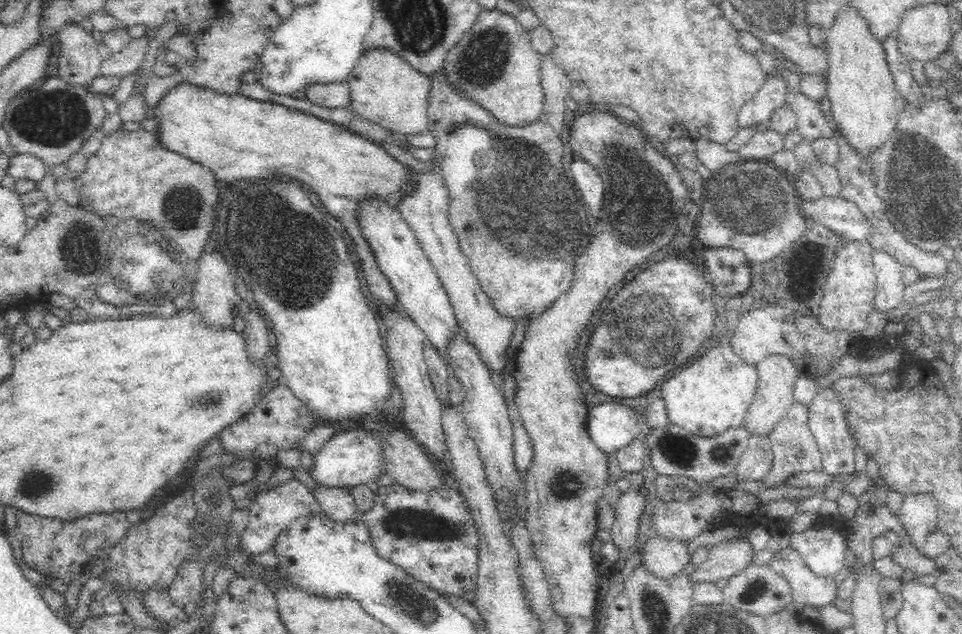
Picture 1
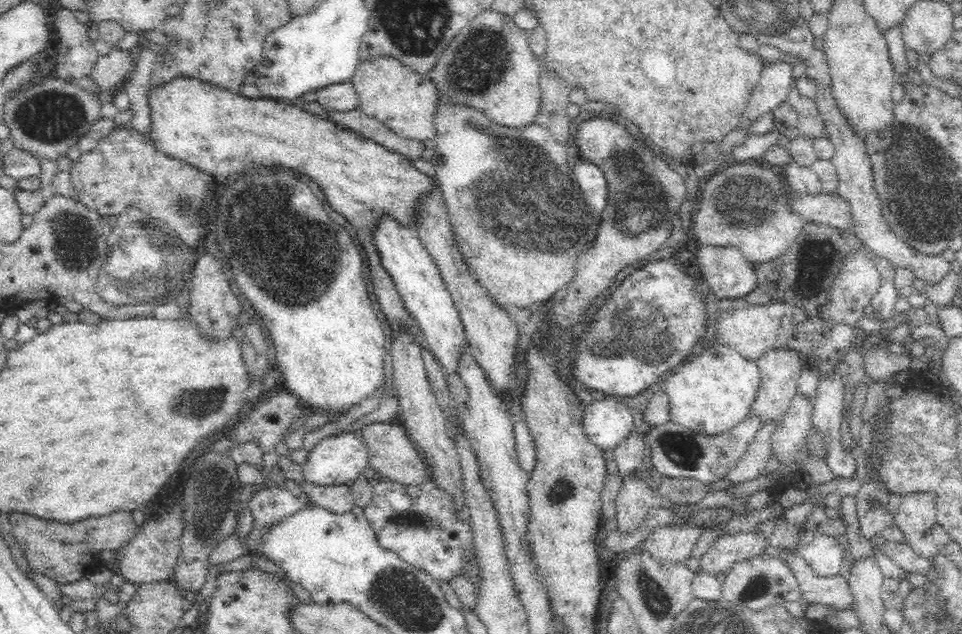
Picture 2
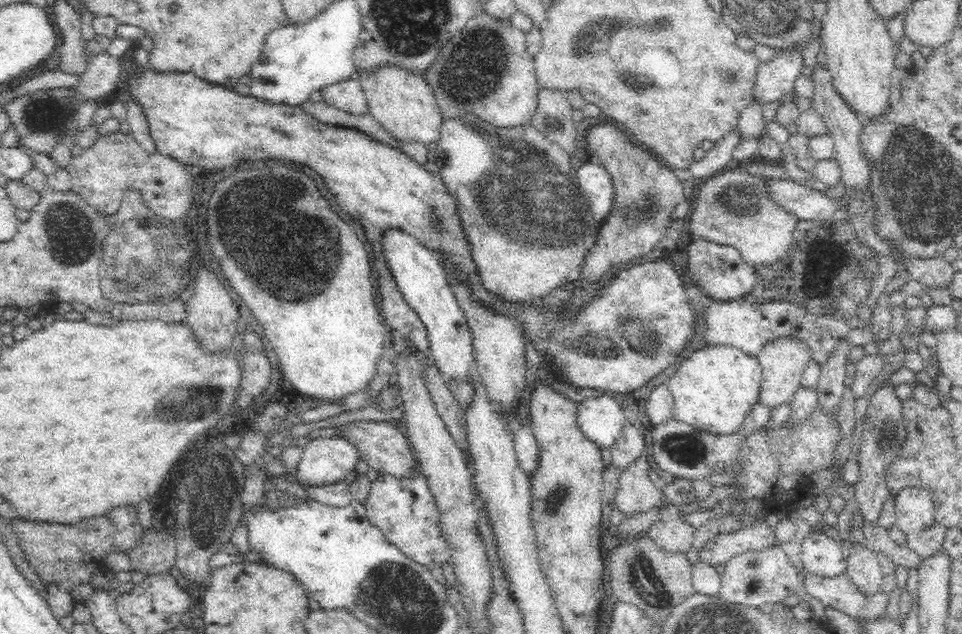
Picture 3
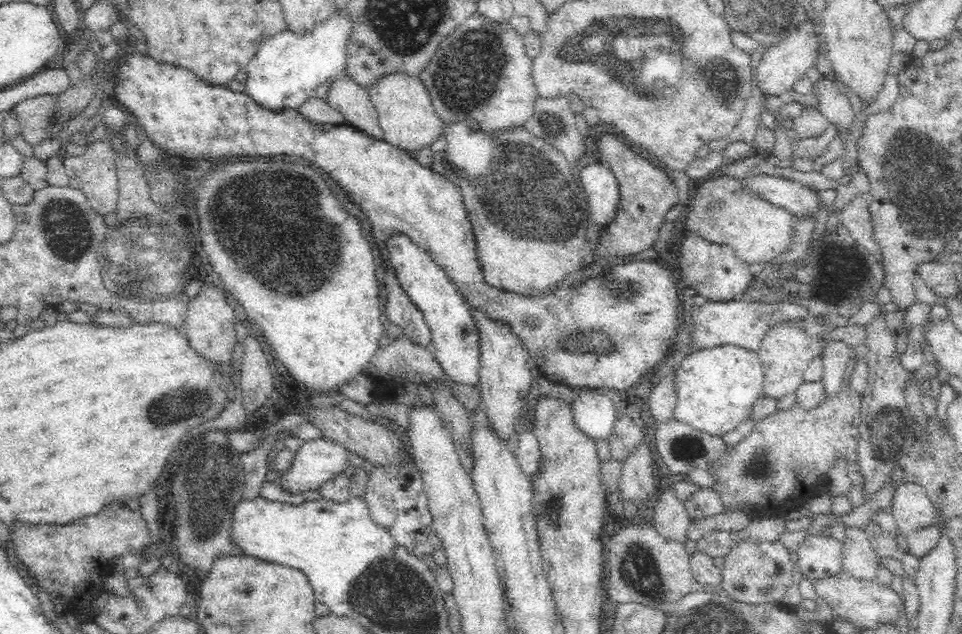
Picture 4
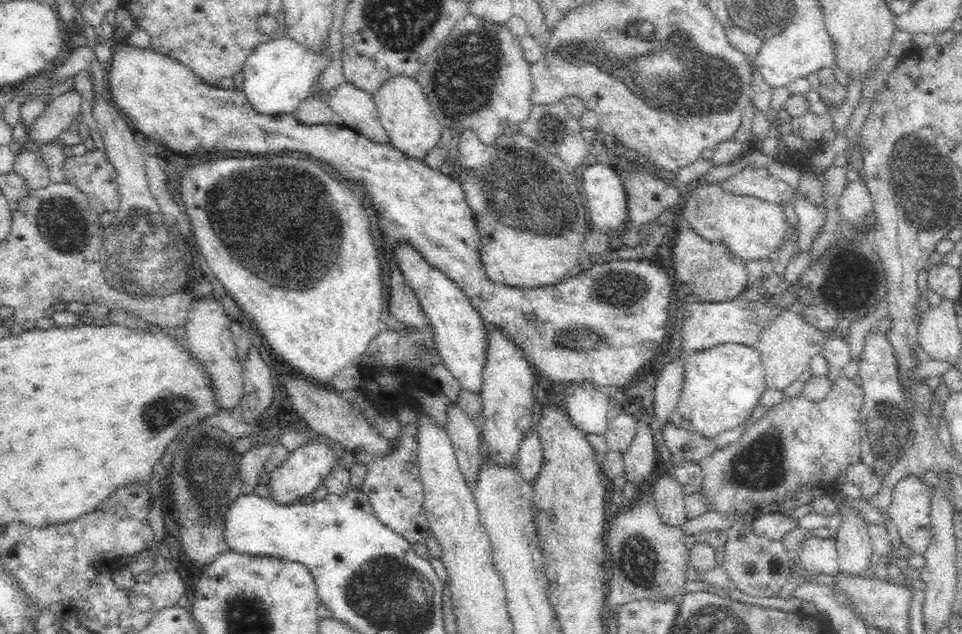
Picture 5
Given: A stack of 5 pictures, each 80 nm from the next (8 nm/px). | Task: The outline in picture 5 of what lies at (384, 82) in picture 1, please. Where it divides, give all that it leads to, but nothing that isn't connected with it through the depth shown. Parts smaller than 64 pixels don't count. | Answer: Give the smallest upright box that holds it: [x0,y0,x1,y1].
[373,75,444,161]

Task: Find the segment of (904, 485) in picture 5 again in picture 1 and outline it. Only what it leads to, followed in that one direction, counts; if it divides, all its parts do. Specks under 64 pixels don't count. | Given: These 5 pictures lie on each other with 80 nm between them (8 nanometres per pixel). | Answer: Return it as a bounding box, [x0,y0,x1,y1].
[894,493,937,540]

